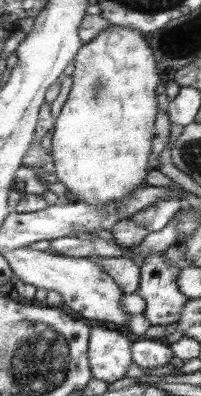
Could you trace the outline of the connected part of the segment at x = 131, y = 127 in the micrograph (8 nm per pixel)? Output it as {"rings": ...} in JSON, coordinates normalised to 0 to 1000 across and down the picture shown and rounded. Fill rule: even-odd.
{"rings":[[[552,63],[537,73],[507,76],[448,109],[413,109],[378,136],[373,177],[358,187],[363,210],[343,247],[303,278],[303,288],[269,303],[264,354],[244,389],[264,399],[269,439],[284,442],[294,467],[333,472],[363,490],[383,492],[383,508],[413,508],[448,518],[537,518],[542,513],[612,505],[682,472],[731,470],[731,399],[751,402],[751,354],[771,343],[771,298],[781,298],[781,217],[801,212],[801,194],[786,179],[781,149],[761,124],[721,96],[716,81],[632,63]]]}

